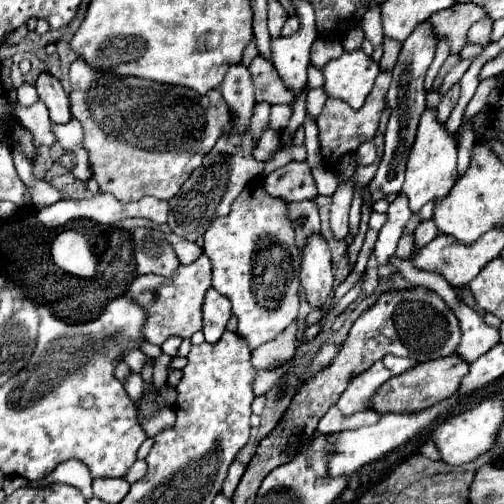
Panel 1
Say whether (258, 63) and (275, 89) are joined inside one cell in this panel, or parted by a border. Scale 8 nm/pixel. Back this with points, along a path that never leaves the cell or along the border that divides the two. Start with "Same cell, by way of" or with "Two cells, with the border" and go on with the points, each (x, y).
Same cell, by way of (268, 75)

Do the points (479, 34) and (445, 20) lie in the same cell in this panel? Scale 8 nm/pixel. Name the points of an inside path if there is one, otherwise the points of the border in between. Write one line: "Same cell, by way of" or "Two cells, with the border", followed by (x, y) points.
Two cells, with the border (467, 41), (468, 31), (470, 30), (470, 27), (472, 27), (474, 23), (480, 21), (482, 17), (487, 16)

